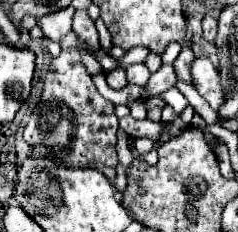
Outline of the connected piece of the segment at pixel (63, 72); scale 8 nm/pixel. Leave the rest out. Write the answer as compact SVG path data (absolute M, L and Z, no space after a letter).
M76 48L62 50L48 68L44 92L24 128L24 140L34 152L42 158L52 158L58 166L88 166L102 170L118 166L116 132L118 118L114 114L114 104L96 90L92 76L82 64L80 52Z

